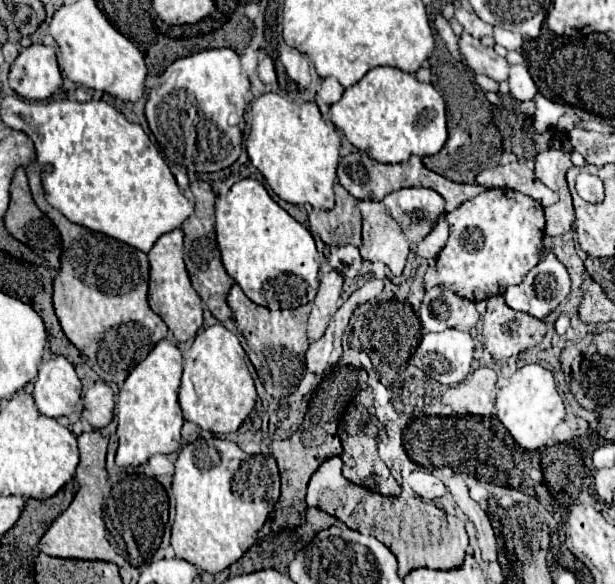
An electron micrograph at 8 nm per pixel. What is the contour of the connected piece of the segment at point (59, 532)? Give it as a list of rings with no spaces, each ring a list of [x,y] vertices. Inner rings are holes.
[[[80,488],[72,500],[72,504],[58,516],[58,520],[52,522],[48,532],[40,538],[38,550],[56,556],[56,558],[78,558],[78,560],[106,560],[112,564],[118,564],[120,568],[126,564],[122,556],[110,548],[110,542],[106,540],[106,530],[102,524],[102,500],[92,494],[88,488]]]

